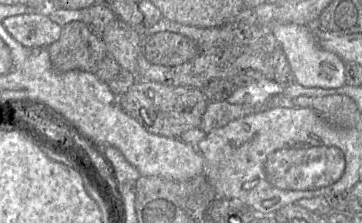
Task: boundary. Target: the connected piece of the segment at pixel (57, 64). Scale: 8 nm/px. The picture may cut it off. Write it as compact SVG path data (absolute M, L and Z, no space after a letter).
M83 21L64 25L57 41L47 47L53 68L59 72L95 72L106 56L106 44Z

